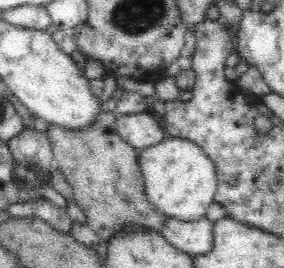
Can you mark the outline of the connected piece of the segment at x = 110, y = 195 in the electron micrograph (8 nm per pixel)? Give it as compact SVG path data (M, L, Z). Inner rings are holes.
M102 111L94 124L84 130L64 130L59 126L52 125L46 135L52 145L52 154L54 157L54 167L60 168L64 173L70 189L74 192L76 203L86 216L86 224L92 229L98 237L104 241L110 241L115 238L116 232L122 232L124 228L136 228L141 226L153 232L162 233L164 223L168 216L158 212L156 206L149 202L145 192L145 183L143 175L138 164L138 151L130 146L116 130L116 116L113 111Z

